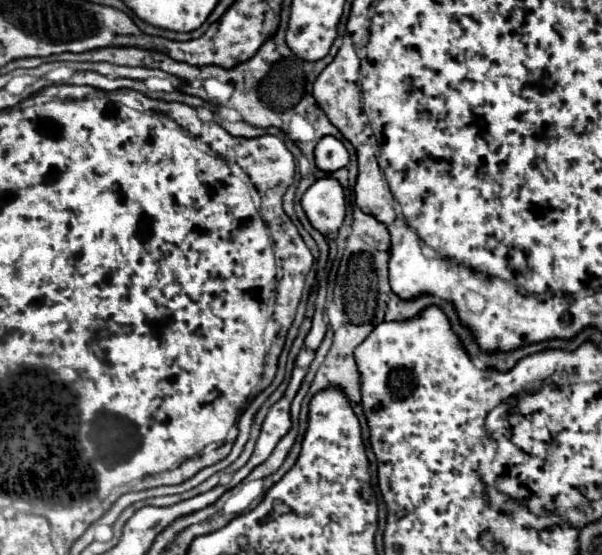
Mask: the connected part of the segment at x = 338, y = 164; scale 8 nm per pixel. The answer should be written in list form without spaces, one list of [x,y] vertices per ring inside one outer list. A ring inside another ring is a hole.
[[[323,137],[315,147],[315,161],[321,171],[333,173],[349,163],[349,153],[339,139]]]

